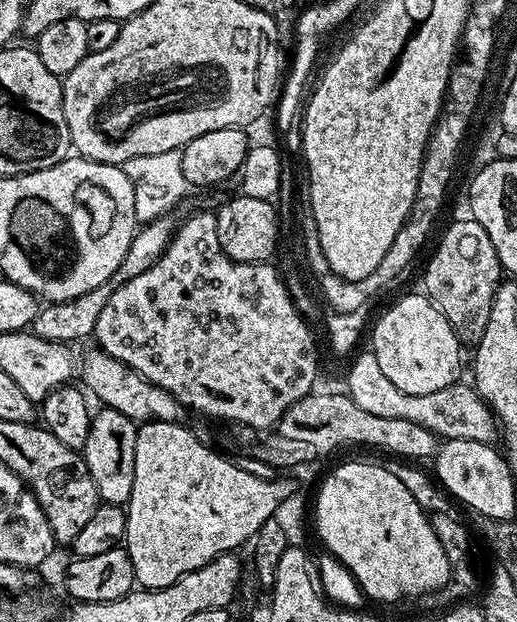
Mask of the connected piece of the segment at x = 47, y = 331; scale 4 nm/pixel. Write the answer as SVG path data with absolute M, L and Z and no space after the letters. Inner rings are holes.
M167 214L143 225L130 242L130 250L126 250L126 258L122 262L122 266L118 266L118 270L114 270L111 278L102 286L98 286L98 290L90 290L90 294L82 294L82 298L67 300L64 304L45 303L41 307L40 313L34 318L30 331L43 340L57 340L59 344L71 345L72 340L84 340L87 336L89 339L96 331L98 314L102 310L102 306L106 306L112 291L118 286L122 286L130 278L138 278L138 274L142 274L142 270L150 270L150 266L154 266L154 262L158 262L158 258L166 250L168 243L172 241L174 220L172 224L171 218L172 216Z

